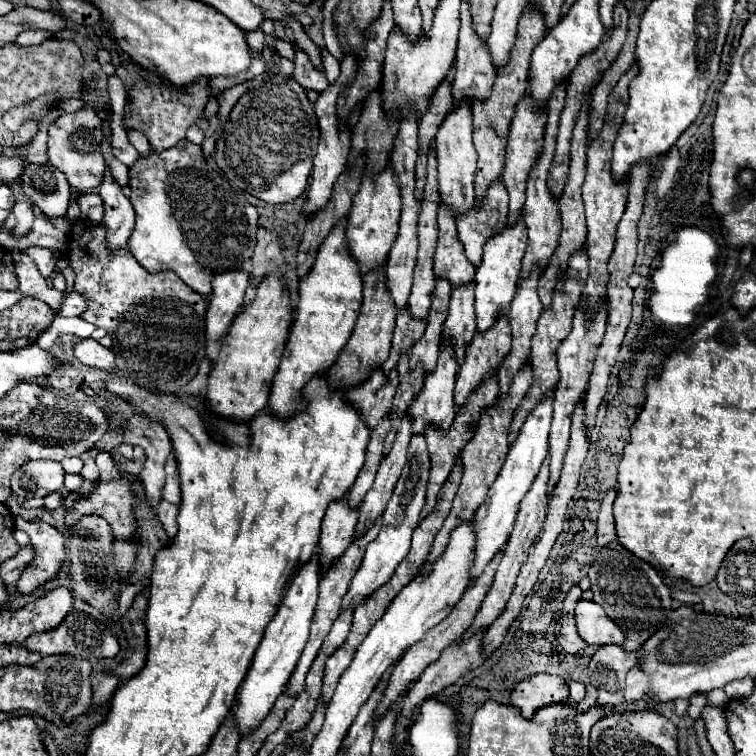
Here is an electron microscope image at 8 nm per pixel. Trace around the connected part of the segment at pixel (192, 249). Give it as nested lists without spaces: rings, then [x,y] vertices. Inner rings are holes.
[[[181,140],[165,152],[151,150],[149,156],[139,156],[129,168],[129,186],[137,214],[129,250],[145,270],[173,270],[195,292],[207,296],[217,274],[237,270],[253,256],[257,208],[209,166],[201,146]]]

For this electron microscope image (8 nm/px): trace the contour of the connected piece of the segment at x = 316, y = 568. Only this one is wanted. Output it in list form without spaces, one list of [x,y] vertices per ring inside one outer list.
[[[313,554],[313,558],[307,564],[303,564],[297,570],[297,574],[293,576],[293,582],[289,584],[289,590],[287,590],[277,614],[267,624],[265,636],[253,656],[251,668],[245,676],[245,682],[241,684],[239,696],[237,696],[235,716],[237,716],[237,726],[241,728],[241,734],[249,734],[253,728],[257,728],[257,724],[261,724],[261,720],[271,710],[273,702],[277,700],[277,696],[281,694],[281,690],[285,688],[285,684],[291,678],[291,672],[307,644],[307,638],[309,638],[309,626],[311,626],[313,612],[317,606],[321,574],[323,574],[323,568],[319,562],[319,554]]]

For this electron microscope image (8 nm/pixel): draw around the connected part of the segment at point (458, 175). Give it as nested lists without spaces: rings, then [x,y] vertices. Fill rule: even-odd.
[[[461,104],[461,108],[451,108],[445,120],[441,122],[437,136],[437,162],[439,162],[439,194],[441,200],[451,206],[455,214],[461,214],[463,210],[469,210],[475,202],[473,192],[473,178],[475,178],[475,164],[477,164],[477,152],[473,148],[473,116],[469,104]]]

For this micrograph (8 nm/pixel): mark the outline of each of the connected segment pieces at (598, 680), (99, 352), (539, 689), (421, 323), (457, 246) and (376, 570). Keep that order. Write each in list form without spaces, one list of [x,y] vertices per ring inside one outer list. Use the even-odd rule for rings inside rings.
[[[605,644],[597,648],[597,652],[591,656],[589,662],[589,678],[591,684],[597,688],[599,698],[597,704],[613,704],[617,710],[643,710],[653,708],[651,700],[641,702],[625,702],[623,690],[625,690],[625,674],[637,664],[635,652],[625,652],[617,644]]]
[[[83,338],[73,346],[73,354],[79,362],[99,368],[99,370],[113,370],[115,356],[109,348],[103,348],[97,340],[93,338]]]
[[[551,674],[529,676],[517,682],[517,686],[511,690],[511,704],[521,708],[521,714],[525,718],[531,718],[531,714],[541,706],[565,702],[567,698],[569,698],[567,682]]]
[[[409,306],[397,310],[397,326],[393,334],[391,354],[383,364],[385,374],[399,362],[399,354],[407,352],[413,346],[413,342],[423,336],[425,326],[427,326],[427,320],[413,320],[413,316],[409,316]]]
[[[445,204],[439,206],[439,242],[435,252],[435,276],[449,278],[451,286],[461,286],[475,278],[475,266],[469,264],[461,240],[457,240],[455,216],[449,216]]]
[[[413,434],[411,436],[411,442],[409,442],[409,450],[407,450],[407,464],[395,484],[395,492],[383,512],[383,528],[377,536],[377,540],[373,540],[369,544],[369,548],[365,550],[365,558],[361,562],[361,568],[355,572],[353,580],[351,580],[351,586],[349,586],[349,592],[343,600],[343,608],[347,606],[357,606],[359,602],[363,602],[363,598],[367,598],[375,588],[379,588],[381,584],[385,584],[397,564],[407,556],[409,552],[409,544],[411,544],[411,532],[413,528],[419,524],[421,520],[421,510],[425,506],[425,492],[427,492],[427,482],[429,482],[429,468],[431,468],[431,462],[429,462],[429,452],[427,452],[427,442],[423,438],[423,434]]]

